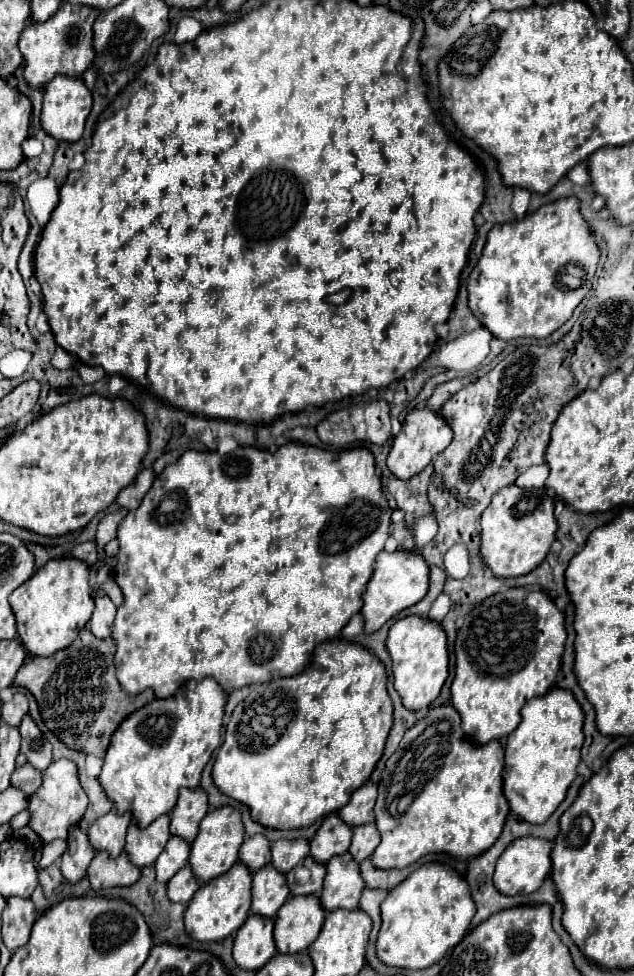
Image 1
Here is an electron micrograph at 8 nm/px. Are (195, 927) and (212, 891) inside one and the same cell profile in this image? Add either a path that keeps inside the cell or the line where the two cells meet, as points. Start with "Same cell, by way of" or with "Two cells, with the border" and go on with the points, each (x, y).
Same cell, by way of (204, 924), (204, 910), (207, 893)

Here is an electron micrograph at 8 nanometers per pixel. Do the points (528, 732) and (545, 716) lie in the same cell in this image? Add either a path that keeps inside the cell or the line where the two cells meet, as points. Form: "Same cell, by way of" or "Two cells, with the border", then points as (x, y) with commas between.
Same cell, by way of (535, 724)

